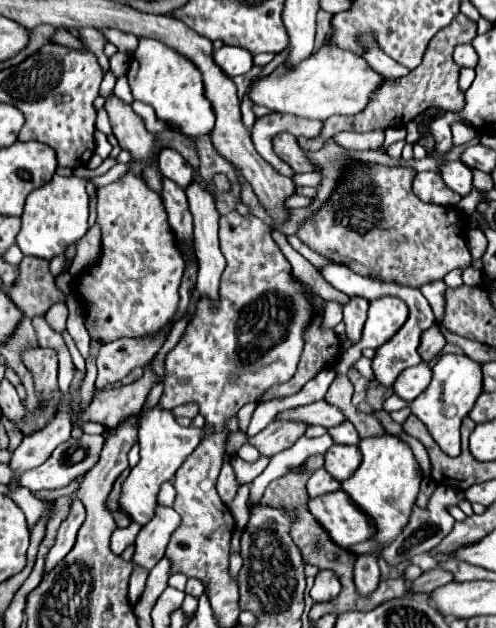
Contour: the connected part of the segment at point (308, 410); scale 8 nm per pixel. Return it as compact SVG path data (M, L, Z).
M324 399L316 401L316 403L310 403L310 405L286 409L286 411L282 411L274 417L274 421L300 421L300 423L324 425L324 427L334 427L334 425L342 423L344 419L346 417L340 413L340 409L326 403Z

